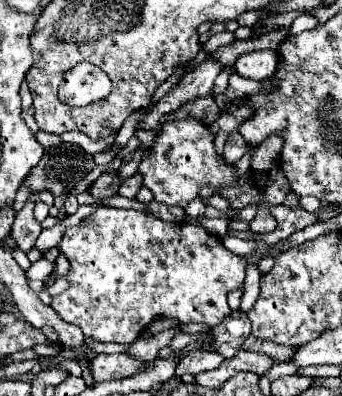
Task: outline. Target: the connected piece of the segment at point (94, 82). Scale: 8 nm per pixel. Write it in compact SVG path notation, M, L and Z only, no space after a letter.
M80 62L64 74L58 98L68 106L86 106L110 94L110 78L90 62Z

